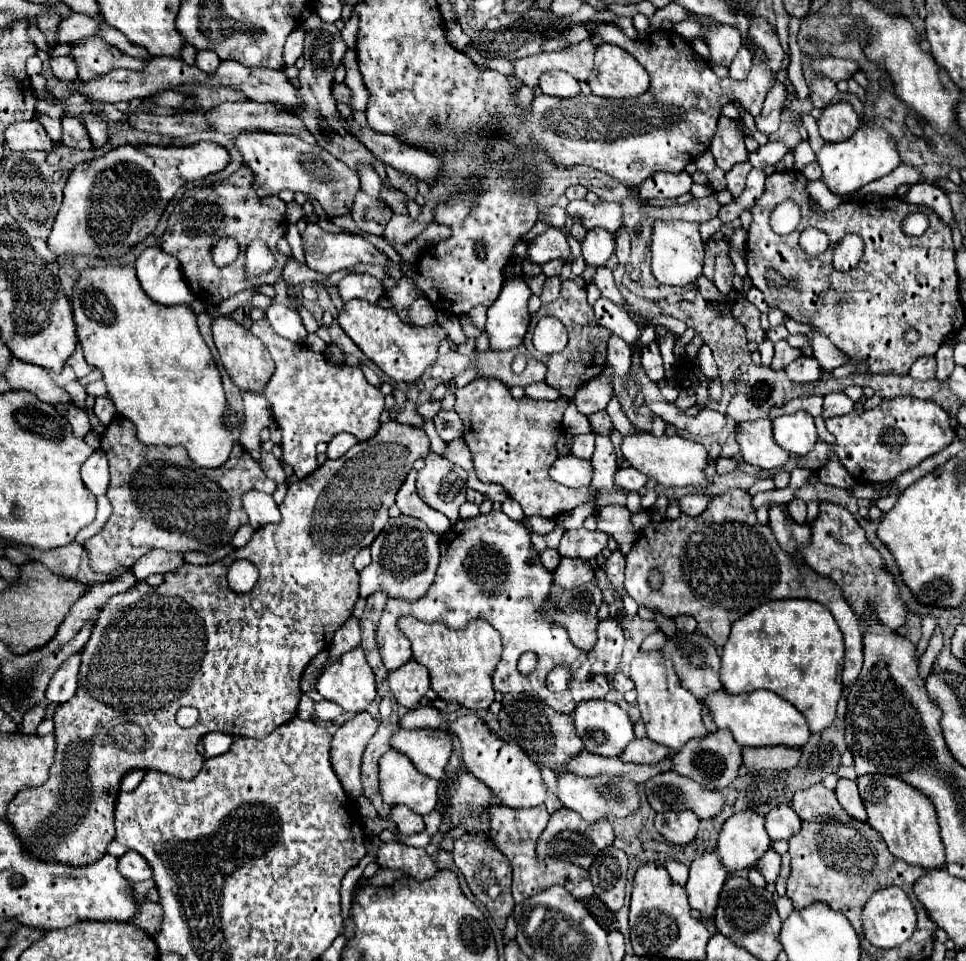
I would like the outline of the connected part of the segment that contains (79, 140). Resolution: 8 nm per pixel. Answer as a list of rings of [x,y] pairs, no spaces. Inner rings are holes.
[[[63,116],[61,122],[63,122],[61,144],[77,150],[93,150],[93,146],[89,144],[89,136],[85,136],[85,128],[81,128],[81,120],[73,116]]]

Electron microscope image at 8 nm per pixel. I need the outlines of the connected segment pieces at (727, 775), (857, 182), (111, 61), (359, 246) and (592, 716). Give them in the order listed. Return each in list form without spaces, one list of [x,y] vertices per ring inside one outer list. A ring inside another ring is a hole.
[[[717,730],[715,734],[707,734],[705,740],[693,740],[693,744],[687,744],[681,752],[675,754],[673,758],[675,772],[681,776],[687,776],[699,784],[703,784],[709,790],[719,790],[729,786],[737,778],[737,770],[741,766],[741,748],[729,736],[725,730]]]
[[[859,128],[849,140],[825,144],[821,152],[817,154],[817,164],[821,166],[821,180],[835,196],[845,196],[861,186],[893,172],[901,162],[895,148],[895,140],[885,130],[871,130],[871,128]]]
[[[89,36],[71,44],[71,58],[79,70],[79,82],[91,82],[111,70],[127,68],[127,70],[141,70],[143,62],[135,60],[117,48],[109,46],[99,36]]]
[[[307,224],[307,230],[301,234],[301,238],[303,238],[303,250],[305,250],[307,266],[315,272],[325,274],[325,276],[339,272],[339,270],[349,270],[357,264],[385,266],[389,262],[389,258],[383,252],[379,252],[365,238],[353,238],[353,234],[329,234],[329,232],[323,232],[317,224]]]
[[[585,700],[581,704],[577,704],[577,708],[573,710],[573,722],[575,722],[575,730],[579,734],[579,738],[585,744],[585,750],[599,754],[599,756],[619,756],[625,746],[635,738],[633,736],[633,722],[629,720],[627,712],[607,700]]]

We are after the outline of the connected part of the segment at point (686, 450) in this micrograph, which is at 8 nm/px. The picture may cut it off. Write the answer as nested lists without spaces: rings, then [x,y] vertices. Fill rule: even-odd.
[[[641,432],[641,434],[633,434],[633,436],[625,436],[623,444],[621,444],[621,452],[635,470],[639,470],[647,478],[655,480],[665,490],[695,488],[697,492],[705,492],[711,484],[709,476],[705,474],[705,468],[709,464],[709,454],[701,444],[697,444],[693,440],[687,440],[681,436],[655,438],[649,432]]]

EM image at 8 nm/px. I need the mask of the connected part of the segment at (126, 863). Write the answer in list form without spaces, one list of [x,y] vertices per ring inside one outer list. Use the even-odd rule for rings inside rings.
[[[125,852],[123,856],[119,856],[117,858],[117,870],[131,884],[151,878],[149,864],[145,864],[145,860],[141,856],[137,856],[137,852]]]

